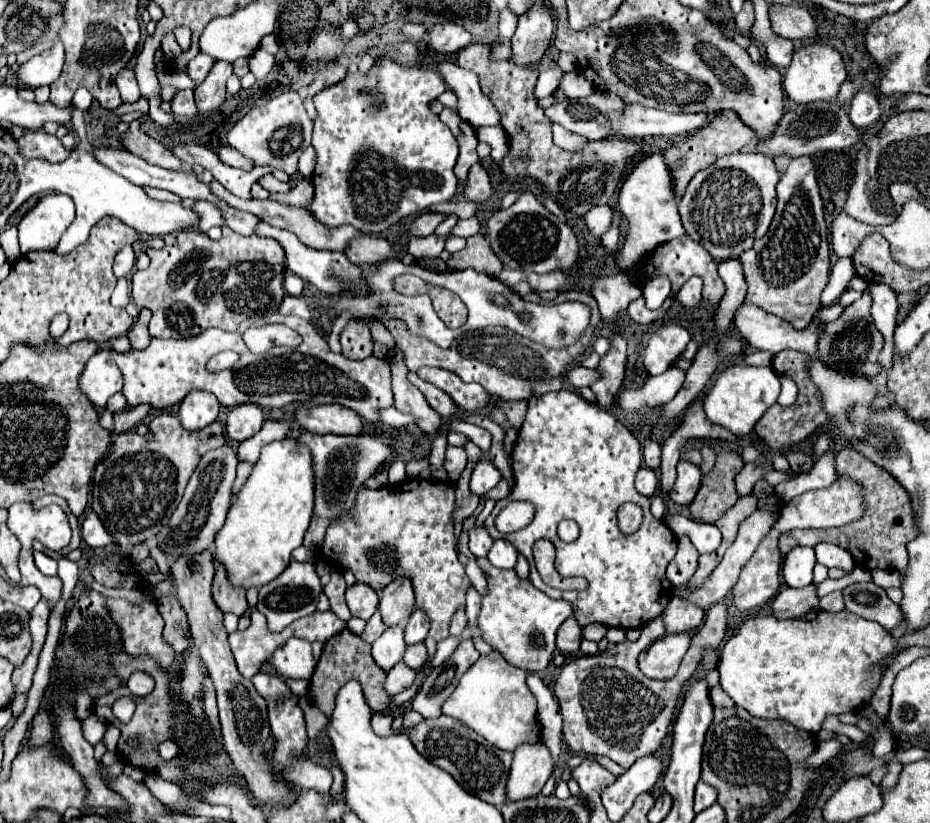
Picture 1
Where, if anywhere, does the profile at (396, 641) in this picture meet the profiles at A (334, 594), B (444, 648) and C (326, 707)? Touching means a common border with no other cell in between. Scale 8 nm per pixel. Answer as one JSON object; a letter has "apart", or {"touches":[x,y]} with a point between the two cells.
{"A":"apart","B":"apart","C":{"touches":[375,661]}}

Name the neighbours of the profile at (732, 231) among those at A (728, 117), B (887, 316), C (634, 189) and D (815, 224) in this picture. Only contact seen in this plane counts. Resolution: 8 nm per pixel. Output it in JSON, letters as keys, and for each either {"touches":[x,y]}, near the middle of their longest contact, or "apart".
{"A":{"touches":[704,168]},"B":"apart","C":{"touches":[680,216]},"D":{"touches":[772,218]}}

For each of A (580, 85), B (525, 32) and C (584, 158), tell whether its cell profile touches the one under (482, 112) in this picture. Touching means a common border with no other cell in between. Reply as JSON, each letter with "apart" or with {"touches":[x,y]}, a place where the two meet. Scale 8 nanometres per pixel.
{"A":"apart","B":"apart","C":{"touches":[480,88]}}

